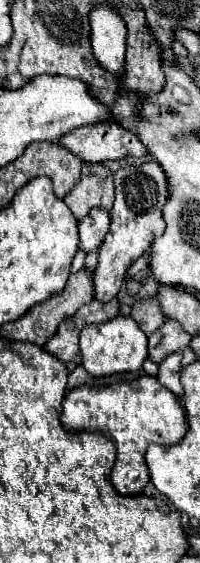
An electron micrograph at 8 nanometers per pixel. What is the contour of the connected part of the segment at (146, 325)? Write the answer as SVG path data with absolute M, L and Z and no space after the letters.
M144 298L144 300L134 302L130 308L130 316L138 322L142 332L148 336L154 330L158 330L164 322L164 316L162 316L162 310L160 310L156 298Z

